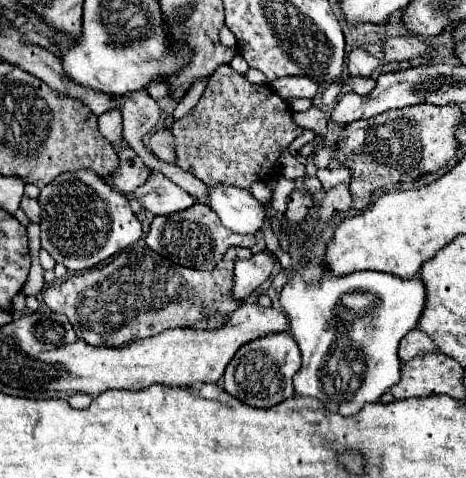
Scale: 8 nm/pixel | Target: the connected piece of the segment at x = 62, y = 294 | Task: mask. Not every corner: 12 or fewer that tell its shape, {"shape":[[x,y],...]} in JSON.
{"shape":[[133,244],[45,288],[77,336],[119,348],[169,328],[219,328],[229,248],[213,270]]}

